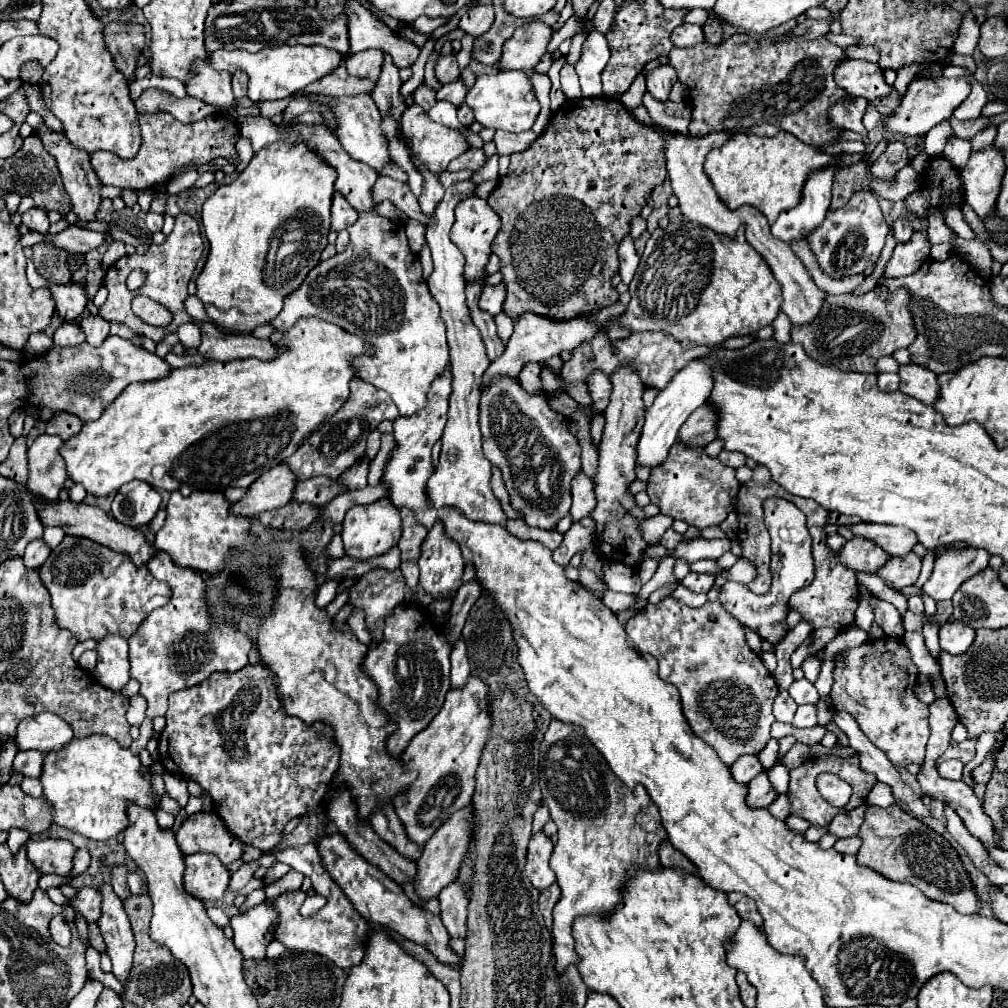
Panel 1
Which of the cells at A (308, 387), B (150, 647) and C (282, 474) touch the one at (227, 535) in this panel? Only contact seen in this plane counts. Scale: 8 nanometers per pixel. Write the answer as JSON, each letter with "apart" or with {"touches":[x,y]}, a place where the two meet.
{"A":{"touches":[196,490]},"B":{"touches":[175,562]},"C":{"touches":[236,515]}}

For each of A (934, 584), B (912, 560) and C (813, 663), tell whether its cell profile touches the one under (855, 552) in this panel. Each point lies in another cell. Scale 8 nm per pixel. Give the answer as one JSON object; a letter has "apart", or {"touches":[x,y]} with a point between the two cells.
{"A":"apart","B":{"touches":[883,564]},"C":"apart"}

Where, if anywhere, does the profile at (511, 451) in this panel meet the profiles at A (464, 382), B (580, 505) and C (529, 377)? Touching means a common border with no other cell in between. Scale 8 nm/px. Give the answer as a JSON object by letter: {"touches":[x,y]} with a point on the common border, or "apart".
{"A":{"touches":[480,431]},"B":{"touches":[570,491]},"C":{"touches":[526,390]}}

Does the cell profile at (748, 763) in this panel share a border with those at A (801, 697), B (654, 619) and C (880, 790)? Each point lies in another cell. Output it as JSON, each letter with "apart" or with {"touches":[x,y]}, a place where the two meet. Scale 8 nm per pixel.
{"A":"apart","B":{"touches":[741,756]},"C":"apart"}

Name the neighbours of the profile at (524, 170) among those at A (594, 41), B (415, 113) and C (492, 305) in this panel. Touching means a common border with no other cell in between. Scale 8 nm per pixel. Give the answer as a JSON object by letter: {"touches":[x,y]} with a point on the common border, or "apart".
{"A":{"touches":[591,97]},"B":"apart","C":{"touches":[505,295]}}

